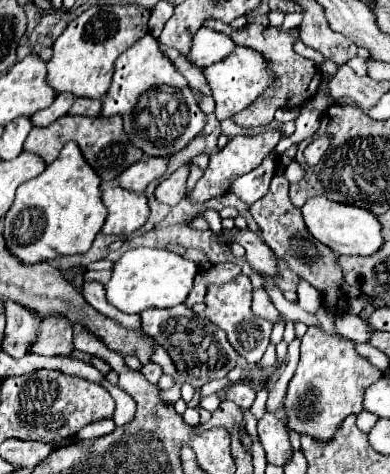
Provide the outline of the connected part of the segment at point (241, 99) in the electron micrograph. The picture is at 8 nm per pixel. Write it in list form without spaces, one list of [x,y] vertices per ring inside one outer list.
[[[237,46],[231,56],[215,62],[213,66],[203,68],[203,76],[207,84],[211,86],[211,96],[215,100],[215,118],[221,122],[225,118],[231,118],[239,110],[247,108],[267,86],[271,86],[275,74],[267,68],[267,62],[263,56],[251,48]]]

